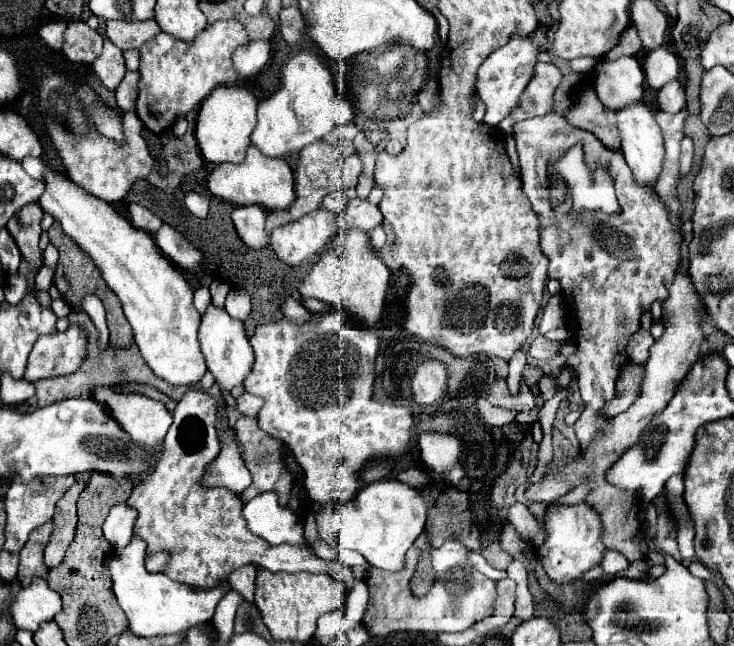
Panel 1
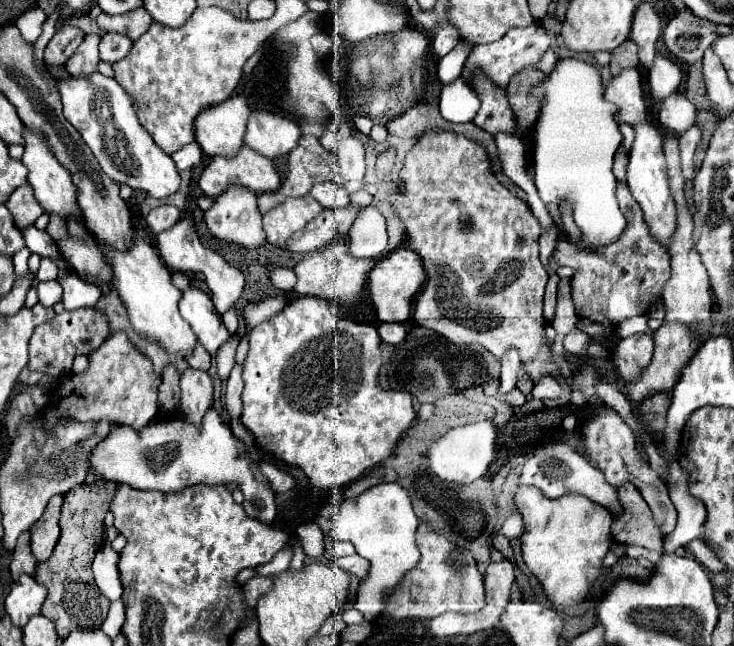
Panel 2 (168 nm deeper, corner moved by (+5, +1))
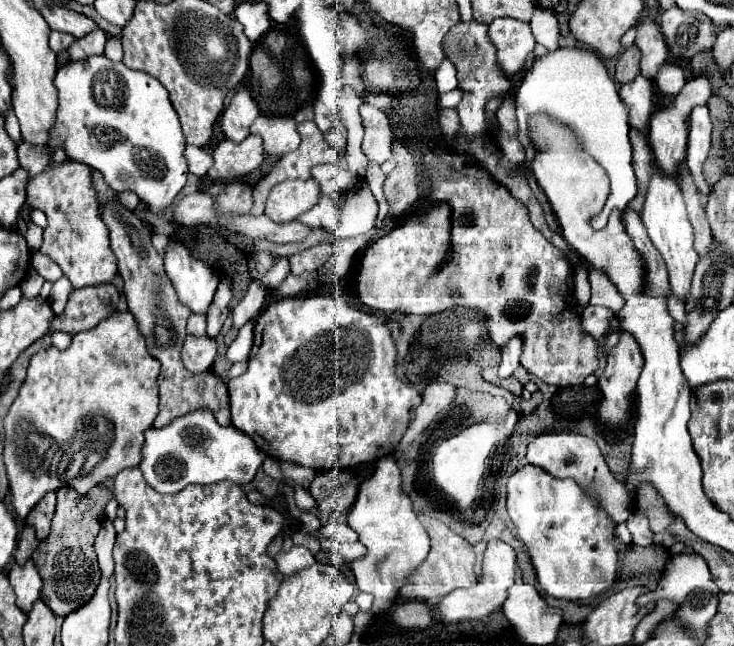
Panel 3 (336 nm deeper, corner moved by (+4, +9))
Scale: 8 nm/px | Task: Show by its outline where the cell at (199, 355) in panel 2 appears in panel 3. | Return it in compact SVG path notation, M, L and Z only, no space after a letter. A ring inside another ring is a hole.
M191 315L187 319L187 333L193 337L205 337L205 317L203 315Z

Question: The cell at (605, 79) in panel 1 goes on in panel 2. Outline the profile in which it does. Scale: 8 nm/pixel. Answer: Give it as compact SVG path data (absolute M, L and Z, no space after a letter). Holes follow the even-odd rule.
M624 69L620 77L614 77L606 87L604 97L614 105L618 105L620 123L636 125L646 121L646 103L638 69Z

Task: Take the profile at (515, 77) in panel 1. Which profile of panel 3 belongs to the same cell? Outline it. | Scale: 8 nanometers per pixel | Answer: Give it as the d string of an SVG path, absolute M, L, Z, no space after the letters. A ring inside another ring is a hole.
M509 17L495 19L489 25L489 39L497 49L497 63L507 77L515 75L523 67L525 57L537 43L529 23Z

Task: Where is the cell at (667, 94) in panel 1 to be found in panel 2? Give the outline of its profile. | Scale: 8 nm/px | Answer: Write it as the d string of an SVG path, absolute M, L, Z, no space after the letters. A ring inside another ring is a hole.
M674 93L672 97L662 101L658 121L664 131L680 135L696 121L696 107L684 93Z

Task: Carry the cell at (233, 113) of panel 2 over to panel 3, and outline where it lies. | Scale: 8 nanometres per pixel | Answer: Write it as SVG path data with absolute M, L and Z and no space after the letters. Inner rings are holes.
M239 89L225 107L225 113L221 113L221 133L225 139L241 143L245 137L249 137L249 125L253 119L257 119L257 115L259 107L251 93L247 89Z

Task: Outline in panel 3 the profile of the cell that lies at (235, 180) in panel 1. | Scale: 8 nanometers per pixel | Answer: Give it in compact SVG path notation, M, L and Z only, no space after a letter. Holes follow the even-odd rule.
M249 135L243 143L233 143L233 141L225 139L215 147L213 159L215 159L213 167L207 171L207 175L213 181L245 177L245 175L257 171L265 161L261 137Z

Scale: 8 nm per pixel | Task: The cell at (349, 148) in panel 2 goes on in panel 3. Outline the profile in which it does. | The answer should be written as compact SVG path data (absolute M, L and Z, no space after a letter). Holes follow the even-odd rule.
M337 121L337 123L335 123L335 127L325 135L325 139L327 139L327 143L329 143L331 147L335 147L335 149L337 149L337 153L339 153L339 155L345 155L347 129L345 129L345 125L343 125L341 121Z

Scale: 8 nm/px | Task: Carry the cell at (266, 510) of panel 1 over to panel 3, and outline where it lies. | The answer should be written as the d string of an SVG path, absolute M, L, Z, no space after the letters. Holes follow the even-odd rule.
M197 409L185 417L173 419L161 429L151 427L145 433L139 469L155 491L177 493L193 483L211 485L223 479L229 479L237 485L251 483L265 457L267 455L257 449L247 433L241 433L237 427L219 425L209 409Z

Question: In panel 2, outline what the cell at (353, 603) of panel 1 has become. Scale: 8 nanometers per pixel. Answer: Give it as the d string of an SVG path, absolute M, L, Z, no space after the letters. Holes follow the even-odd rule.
M380 483L358 497L344 499L332 521L334 527L330 537L350 541L356 547L356 553L370 561L370 569L359 585L354 607L362 611L368 621L374 621L386 607L382 599L392 593L404 575L420 561L420 551L414 541L418 517L412 511L410 497L398 483Z

